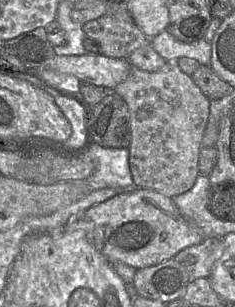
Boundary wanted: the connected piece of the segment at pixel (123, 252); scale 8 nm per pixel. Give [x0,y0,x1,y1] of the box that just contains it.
[85,188,205,269]

